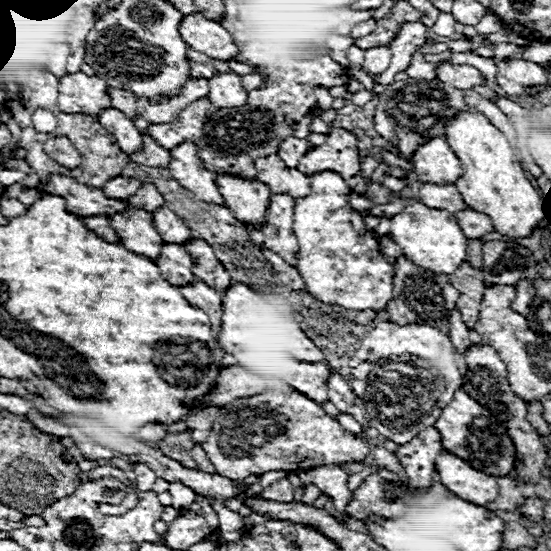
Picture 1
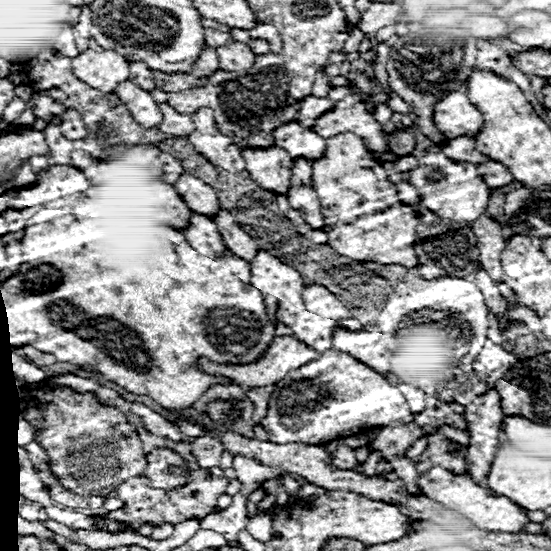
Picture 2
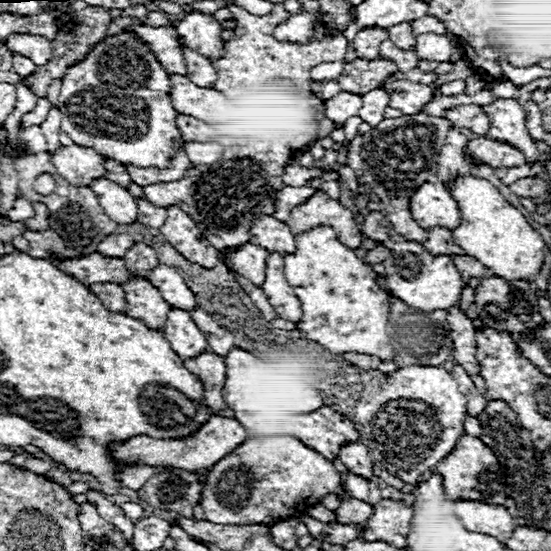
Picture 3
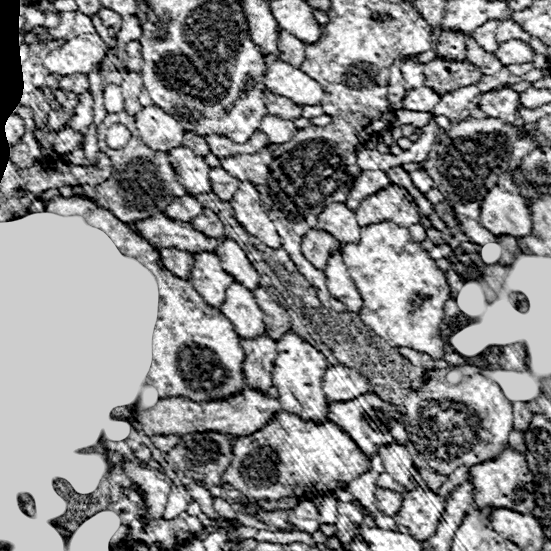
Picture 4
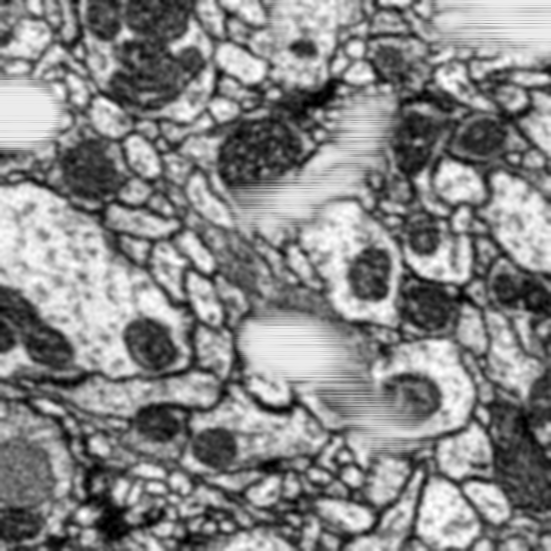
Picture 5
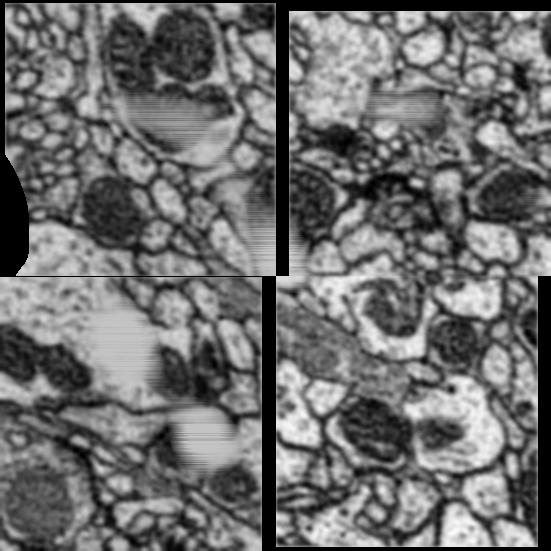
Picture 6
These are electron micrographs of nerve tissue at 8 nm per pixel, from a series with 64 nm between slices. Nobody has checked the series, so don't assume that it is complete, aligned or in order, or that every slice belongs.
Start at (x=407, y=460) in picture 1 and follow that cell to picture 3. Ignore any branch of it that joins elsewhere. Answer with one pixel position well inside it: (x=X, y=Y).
(x=429, y=496)

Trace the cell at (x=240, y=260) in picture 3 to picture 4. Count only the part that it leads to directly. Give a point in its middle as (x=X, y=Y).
(x=317, y=246)

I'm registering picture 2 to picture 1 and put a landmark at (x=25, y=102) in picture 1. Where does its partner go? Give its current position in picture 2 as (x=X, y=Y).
(x=35, y=76)

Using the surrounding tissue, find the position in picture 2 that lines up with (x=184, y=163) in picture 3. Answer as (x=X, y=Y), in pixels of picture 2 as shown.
(x=215, y=73)

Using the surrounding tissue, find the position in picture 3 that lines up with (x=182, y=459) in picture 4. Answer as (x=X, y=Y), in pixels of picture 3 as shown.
(x=148, y=495)

